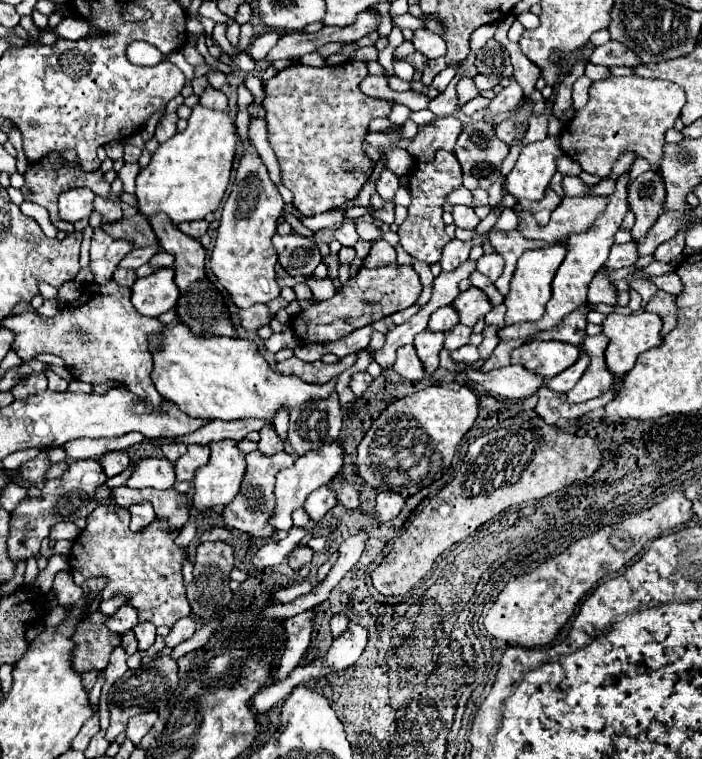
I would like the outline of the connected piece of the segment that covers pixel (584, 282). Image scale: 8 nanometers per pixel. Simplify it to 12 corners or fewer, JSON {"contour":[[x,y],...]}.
{"contour":[[628,174],[590,232],[568,238],[538,322],[498,330],[500,340],[538,340],[540,332],[588,302],[588,284],[604,266],[628,212]]}

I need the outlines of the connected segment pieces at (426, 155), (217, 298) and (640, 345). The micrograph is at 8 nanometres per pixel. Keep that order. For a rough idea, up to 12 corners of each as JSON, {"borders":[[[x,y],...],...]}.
{"borders":[[[456,116],[422,126],[408,146],[416,160],[432,160],[436,150],[454,152],[462,132]],[[152,218],[174,254],[178,320],[192,334],[236,338],[228,306],[204,272],[206,250],[168,218]],[[652,312],[608,314],[606,364],[616,376],[660,344]]]}

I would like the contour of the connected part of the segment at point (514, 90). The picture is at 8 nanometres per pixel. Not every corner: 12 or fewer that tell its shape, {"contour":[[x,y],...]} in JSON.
{"contour":[[516,82],[490,100],[486,116],[510,114],[524,96]]}

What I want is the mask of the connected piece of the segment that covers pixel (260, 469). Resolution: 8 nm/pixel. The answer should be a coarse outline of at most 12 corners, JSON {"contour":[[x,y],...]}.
{"contour":[[280,452],[246,454],[246,474],[222,512],[228,528],[272,536],[274,476],[294,464]]}

